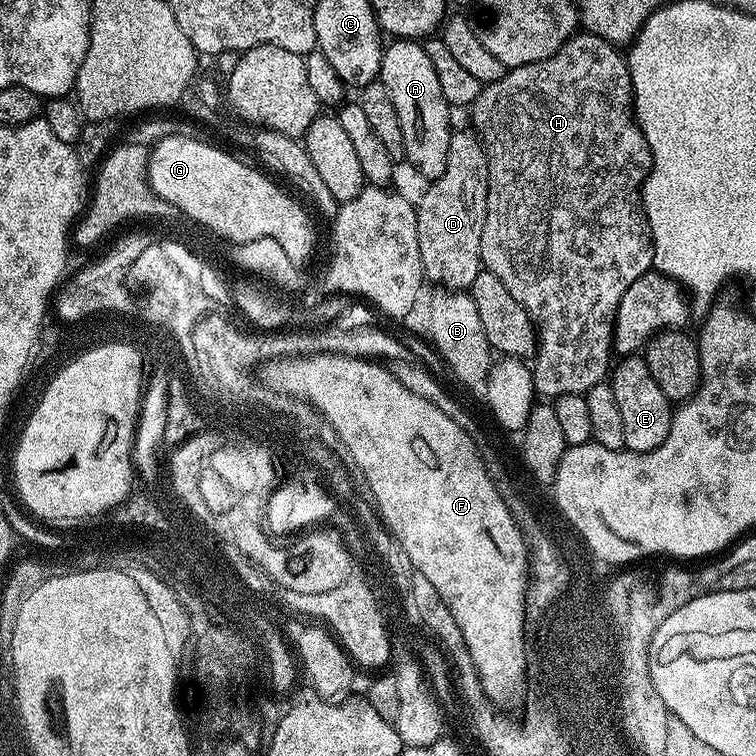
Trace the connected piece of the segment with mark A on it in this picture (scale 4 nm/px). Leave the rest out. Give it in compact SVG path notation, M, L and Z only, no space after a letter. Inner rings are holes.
M399 38L393 39L391 43L382 54L378 80L386 86L386 90L390 90L394 110L398 110L407 163L412 163L417 174L425 176L425 181L431 182L446 170L446 150L450 150L450 138L454 131L454 125L448 121L450 106L442 94L438 74L434 74L430 54L426 54L424 44Z

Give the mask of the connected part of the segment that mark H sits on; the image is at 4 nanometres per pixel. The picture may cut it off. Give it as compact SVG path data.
M573 34L550 58L525 62L517 68L507 69L504 76L498 82L483 85L478 98L470 105L473 124L471 124L471 127L474 129L476 135L480 137L480 143L484 146L484 153L488 156L488 197L486 198L486 222L482 226L482 238L480 239L480 263L486 271L494 274L494 278L498 278L498 282L502 282L502 286L506 286L506 290L510 290L510 295L514 298L514 302L521 304L526 310L526 314L530 314L532 324L536 327L536 355L531 357L530 360L532 384L536 387L537 393L544 398L555 398L565 396L566 394L574 394L575 396L587 394L595 384L605 383L606 377L610 372L608 355L611 357L614 352L612 347L612 331L614 330L614 322L616 321L618 302L622 302L622 294L626 294L626 290L630 290L630 286L634 286L634 282L638 282L638 278L642 278L642 274L646 274L652 268L652 235L648 229L648 219L644 213L644 202L642 199L644 182L648 178L649 170L652 169L652 151L634 115L632 106L632 79L630 78L628 61L625 53L617 45L611 44L608 40L603 40L601 36L591 34L580 35Z

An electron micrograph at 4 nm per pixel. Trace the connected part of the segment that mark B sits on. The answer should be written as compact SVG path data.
M444 290L432 300L432 309L428 312L428 332L432 335L431 347L441 361L448 363L450 371L456 375L460 384L476 392L488 383L488 371L494 363L494 353L486 342L482 331L482 321L478 319L478 310L474 307L474 298L464 290Z

